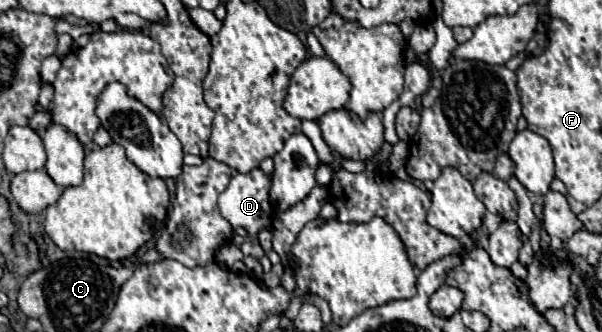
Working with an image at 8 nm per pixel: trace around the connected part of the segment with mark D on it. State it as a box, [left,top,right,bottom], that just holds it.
[218,169,275,235]

